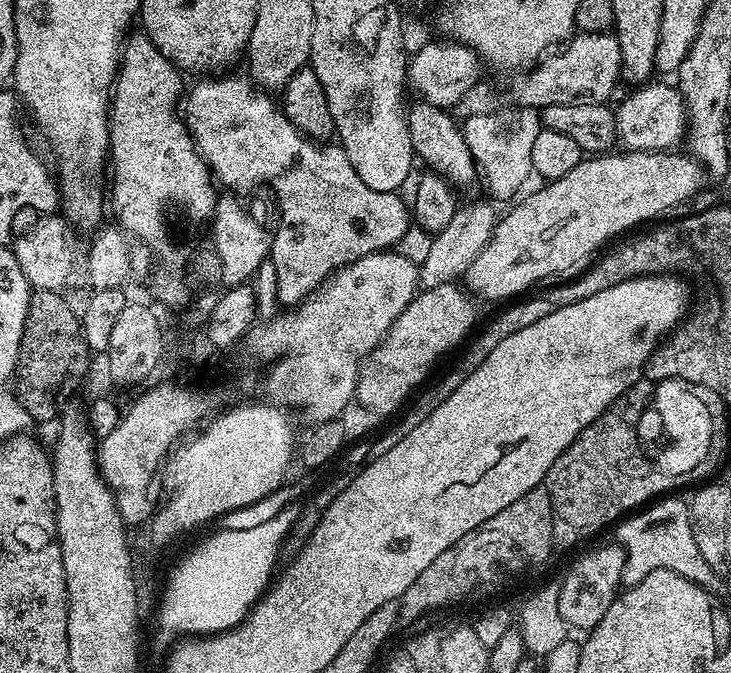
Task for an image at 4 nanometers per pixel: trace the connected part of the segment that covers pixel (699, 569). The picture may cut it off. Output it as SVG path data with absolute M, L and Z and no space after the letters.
M672 498L657 499L651 506L619 521L620 529L617 530L615 539L626 546L624 568L620 572L621 581L625 585L631 586L642 582L646 574L654 574L656 570L670 570L701 586L711 585L714 573L694 542L689 505L684 500L682 502L668 499Z

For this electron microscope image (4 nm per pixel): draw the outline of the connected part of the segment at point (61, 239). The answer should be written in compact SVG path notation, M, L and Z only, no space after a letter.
M23 207L14 216L12 249L19 269L33 289L60 292L71 282L74 269L80 262L80 242L70 231L71 225L65 217L58 214L41 214L33 207Z

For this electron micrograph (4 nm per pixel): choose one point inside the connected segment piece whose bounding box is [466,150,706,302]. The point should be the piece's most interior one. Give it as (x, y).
(558, 226)

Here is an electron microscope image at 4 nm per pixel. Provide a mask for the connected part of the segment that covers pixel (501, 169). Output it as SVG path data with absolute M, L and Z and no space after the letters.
M493 113L486 115L472 115L465 117L461 125L461 132L471 156L475 160L476 169L481 181L490 187L491 194L506 200L516 195L524 182L533 175L531 161L531 147L542 127L537 113L529 113L525 130L508 132Z

